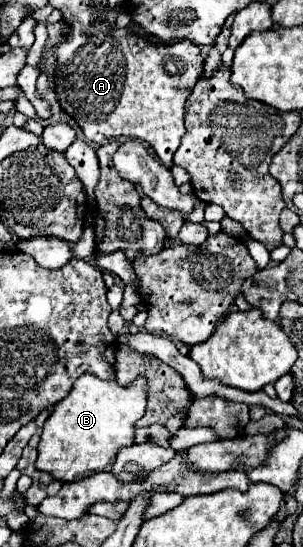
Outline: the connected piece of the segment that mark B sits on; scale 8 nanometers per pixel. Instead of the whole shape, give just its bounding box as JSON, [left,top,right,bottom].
[35,373,147,483]

